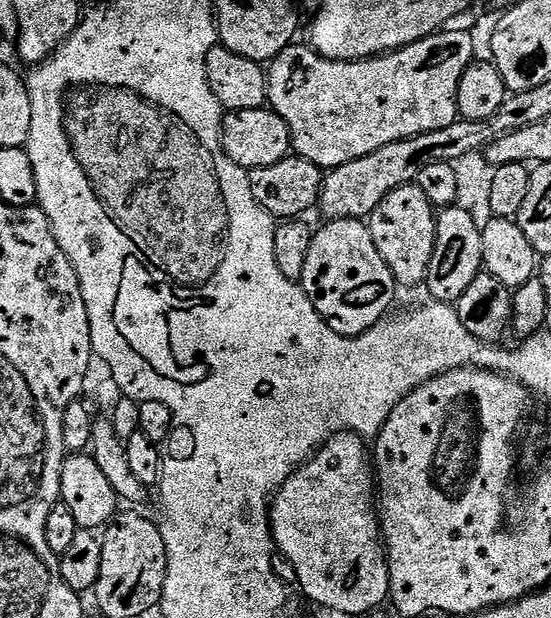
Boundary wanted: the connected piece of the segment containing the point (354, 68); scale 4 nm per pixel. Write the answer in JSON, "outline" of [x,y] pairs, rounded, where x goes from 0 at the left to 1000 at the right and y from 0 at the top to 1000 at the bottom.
{"outline":[[[804,47],[788,57],[759,63],[750,73],[735,73],[726,83],[704,83],[701,89],[679,89],[675,95],[642,95],[628,102],[617,95],[592,95],[586,89],[574,86],[572,78],[563,73],[530,73],[501,94],[494,95],[483,110],[485,118],[485,167],[490,178],[506,184],[525,202],[528,217],[528,235],[534,249],[546,257],[568,261],[568,267],[588,273],[606,273],[619,267],[633,267],[633,261],[648,261],[655,254],[670,254],[670,248],[684,248],[684,241],[699,241],[699,235],[713,235],[730,225],[748,225],[771,215],[786,215],[793,209],[808,209],[822,202],[826,194],[835,191],[829,176],[829,141],[844,112],[864,94],[862,63],[848,50],[819,50],[820,47]]]}

